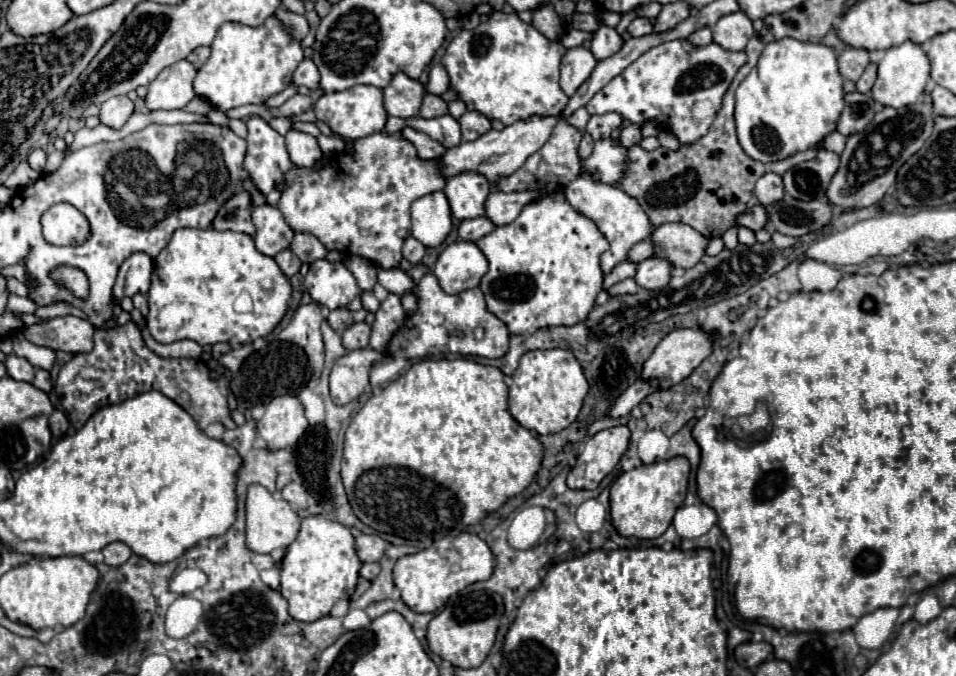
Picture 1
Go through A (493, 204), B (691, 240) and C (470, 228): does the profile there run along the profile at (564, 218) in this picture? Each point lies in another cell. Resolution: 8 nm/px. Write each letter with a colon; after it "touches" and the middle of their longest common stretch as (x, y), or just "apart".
A: touches (522, 209)
B: apart
C: touches (486, 234)

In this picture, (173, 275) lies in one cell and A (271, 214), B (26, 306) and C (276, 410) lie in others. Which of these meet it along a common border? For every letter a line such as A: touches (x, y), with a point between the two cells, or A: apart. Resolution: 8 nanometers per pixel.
A: touches (259, 250)
B: apart
C: apart

